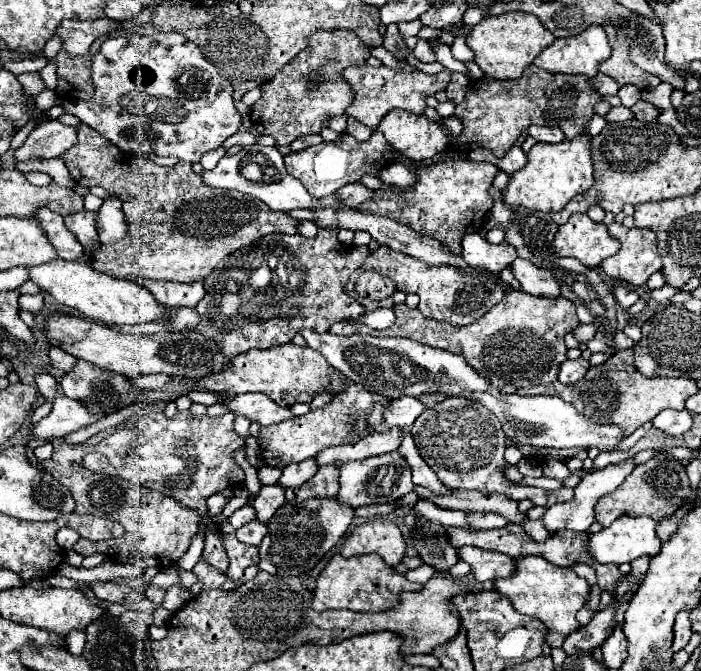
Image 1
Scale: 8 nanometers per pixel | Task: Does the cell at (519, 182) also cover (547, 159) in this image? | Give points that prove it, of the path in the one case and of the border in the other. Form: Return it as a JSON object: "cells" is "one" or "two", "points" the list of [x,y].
{"cells":"one","points":[[532,174]]}

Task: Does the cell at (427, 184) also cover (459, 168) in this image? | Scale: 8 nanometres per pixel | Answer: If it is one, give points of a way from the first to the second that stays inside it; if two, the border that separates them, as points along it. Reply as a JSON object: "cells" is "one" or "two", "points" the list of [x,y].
{"cells":"one","points":[[432,186],[456,179]]}

